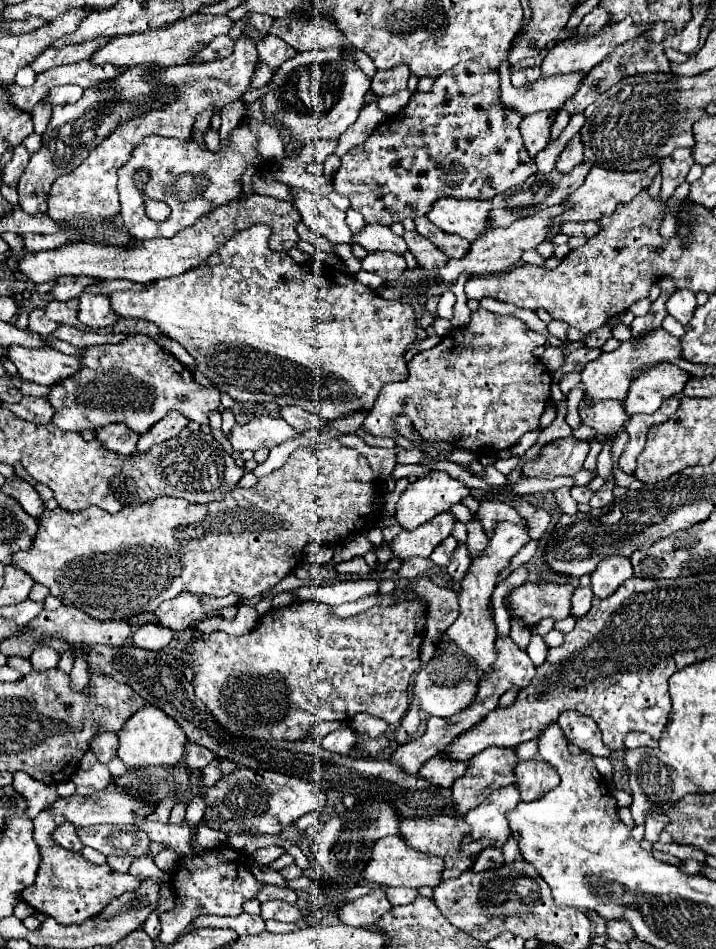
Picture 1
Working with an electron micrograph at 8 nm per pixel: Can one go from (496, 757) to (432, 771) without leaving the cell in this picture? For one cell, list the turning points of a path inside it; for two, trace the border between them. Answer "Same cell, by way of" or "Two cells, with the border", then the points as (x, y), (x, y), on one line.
Two cells, with the border (451, 789), (451, 787), (455, 784), (456, 780), (459, 780), (460, 778), (462, 778), (462, 776), (467, 775), (468, 768), (470, 767), (469, 761)

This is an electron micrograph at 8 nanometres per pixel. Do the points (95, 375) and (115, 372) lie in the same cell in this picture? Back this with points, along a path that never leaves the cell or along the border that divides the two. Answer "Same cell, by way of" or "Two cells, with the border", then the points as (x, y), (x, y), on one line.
Same cell, by way of (105, 379)

